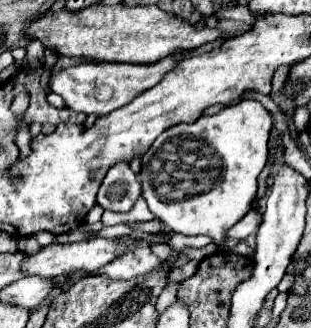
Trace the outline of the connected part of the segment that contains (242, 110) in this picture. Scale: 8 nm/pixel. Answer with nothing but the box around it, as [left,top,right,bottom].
[139,99,273,245]

